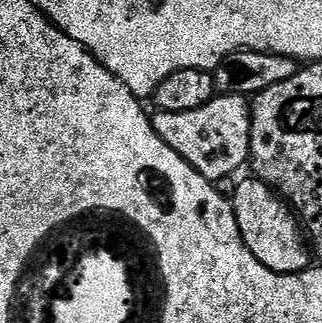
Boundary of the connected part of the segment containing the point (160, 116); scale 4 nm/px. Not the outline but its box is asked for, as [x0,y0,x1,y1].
[151,93,251,183]

